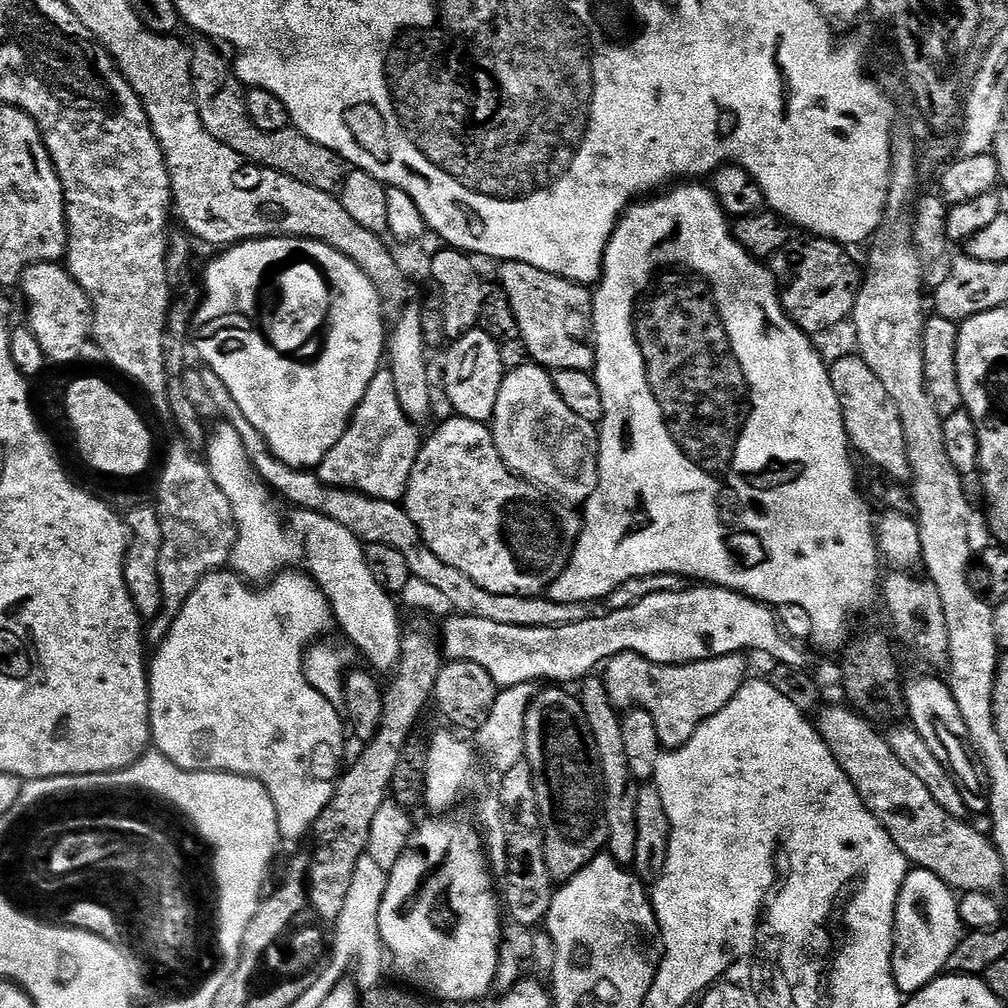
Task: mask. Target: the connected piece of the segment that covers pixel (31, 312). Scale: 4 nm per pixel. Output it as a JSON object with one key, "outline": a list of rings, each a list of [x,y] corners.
{"outline":[[[63,263],[35,264],[24,272],[18,285],[28,299],[27,327],[38,338],[45,361],[56,364],[72,364],[80,351],[90,344],[92,335],[92,299],[78,286]]]}

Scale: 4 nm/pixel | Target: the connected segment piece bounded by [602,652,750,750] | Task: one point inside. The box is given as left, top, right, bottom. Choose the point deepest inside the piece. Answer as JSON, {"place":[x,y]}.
{"place":[679,697]}

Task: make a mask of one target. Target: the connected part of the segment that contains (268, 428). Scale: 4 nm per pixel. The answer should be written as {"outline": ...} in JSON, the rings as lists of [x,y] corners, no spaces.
{"outline":[[[270,236],[263,240],[245,240],[242,244],[225,247],[221,256],[216,256],[208,264],[204,272],[202,299],[196,309],[194,319],[194,344],[196,352],[205,360],[207,371],[218,374],[222,382],[226,382],[226,390],[230,390],[239,409],[246,414],[251,425],[262,434],[267,449],[290,467],[315,469],[326,458],[326,454],[336,445],[338,438],[348,428],[356,407],[362,402],[366,390],[376,373],[381,371],[382,361],[386,356],[386,309],[380,302],[380,295],[370,282],[370,278],[346,254],[334,250],[317,240],[302,240],[291,236]]]}

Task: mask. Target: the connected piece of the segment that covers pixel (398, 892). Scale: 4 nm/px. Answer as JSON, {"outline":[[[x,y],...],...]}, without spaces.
{"outline":[[[448,814],[441,816],[444,816],[441,820],[415,825],[409,844],[388,873],[380,910],[381,938],[390,957],[391,971],[393,968],[405,980],[405,985],[413,984],[408,986],[425,997],[449,1000],[452,1004],[468,1004],[493,991],[502,955],[502,904],[497,889],[496,892],[492,889],[494,876],[486,859],[481,833],[477,829],[475,832],[464,820],[451,820]]]}

